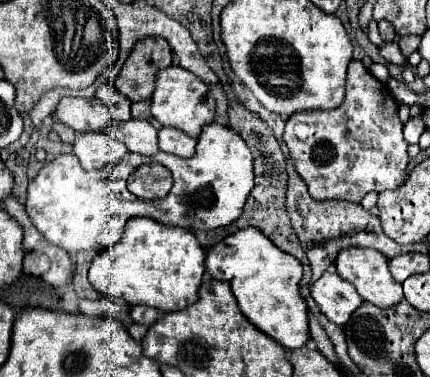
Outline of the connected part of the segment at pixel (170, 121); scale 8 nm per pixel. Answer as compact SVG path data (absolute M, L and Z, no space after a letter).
M178 65L162 69L162 73L158 75L158 81L156 81L154 97L152 97L152 117L154 119L158 119L166 127L178 127L180 131L184 131L190 137L198 137L202 125L214 121L214 111L216 111L216 103L208 91L206 83L198 75L186 71Z

